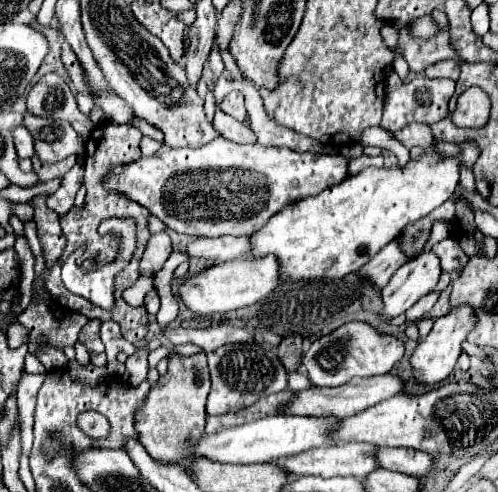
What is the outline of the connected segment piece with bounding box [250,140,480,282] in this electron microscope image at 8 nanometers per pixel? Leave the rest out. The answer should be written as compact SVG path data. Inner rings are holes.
M466 140L458 144L458 154L454 156L446 156L438 146L428 146L406 166L366 168L356 176L348 176L342 184L326 188L318 196L282 208L262 230L252 234L250 254L274 254L282 266L284 282L344 278L370 262L408 224L414 224L450 200L460 184L460 168L472 168L478 158L478 144Z

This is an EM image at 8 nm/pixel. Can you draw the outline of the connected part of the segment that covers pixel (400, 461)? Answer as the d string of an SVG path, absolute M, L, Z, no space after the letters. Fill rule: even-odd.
M380 448L376 454L380 467L410 476L424 476L434 468L434 458L412 448Z

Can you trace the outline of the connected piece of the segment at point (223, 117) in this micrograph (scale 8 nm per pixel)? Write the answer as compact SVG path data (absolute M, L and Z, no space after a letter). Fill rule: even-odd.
M216 110L216 116L214 116L212 124L214 124L214 128L220 136L224 136L226 140L236 142L236 144L248 144L248 138L254 136L254 132L248 126L244 126L240 120L228 116L222 110Z

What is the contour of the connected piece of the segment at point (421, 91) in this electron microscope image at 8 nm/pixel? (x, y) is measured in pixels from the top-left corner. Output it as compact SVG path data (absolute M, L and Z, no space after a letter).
M390 70L388 78L386 78L386 102L384 102L382 128L394 134L400 128L408 126L410 122L434 124L448 114L448 100L452 94L454 94L454 82L448 78L434 78L434 80L416 78L412 82L402 84L398 80L398 74L394 70Z

